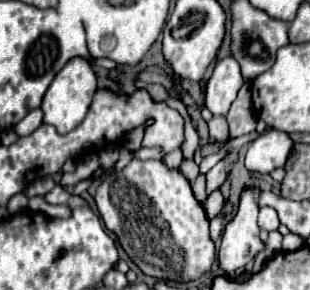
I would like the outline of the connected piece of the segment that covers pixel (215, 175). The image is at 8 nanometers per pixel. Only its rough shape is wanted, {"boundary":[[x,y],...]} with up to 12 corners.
{"boundary":[[236,156],[206,174],[206,194],[220,190]]}

